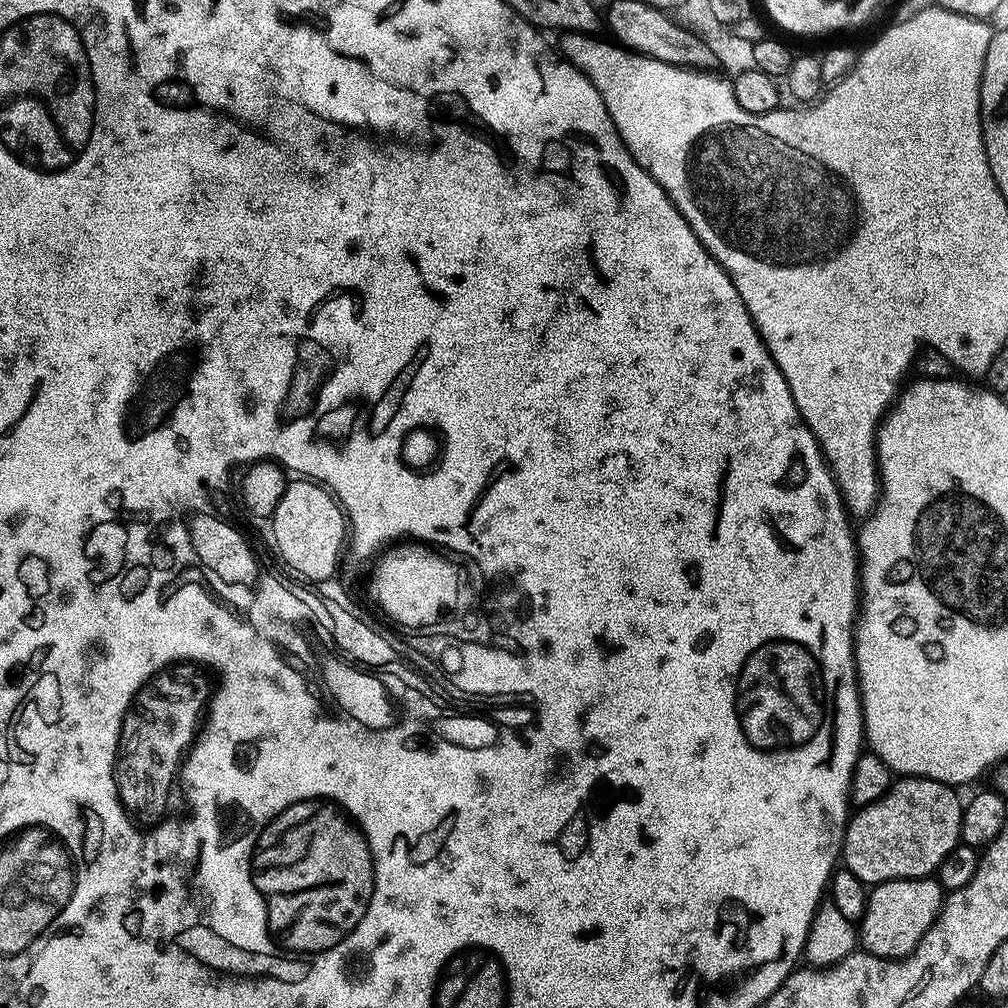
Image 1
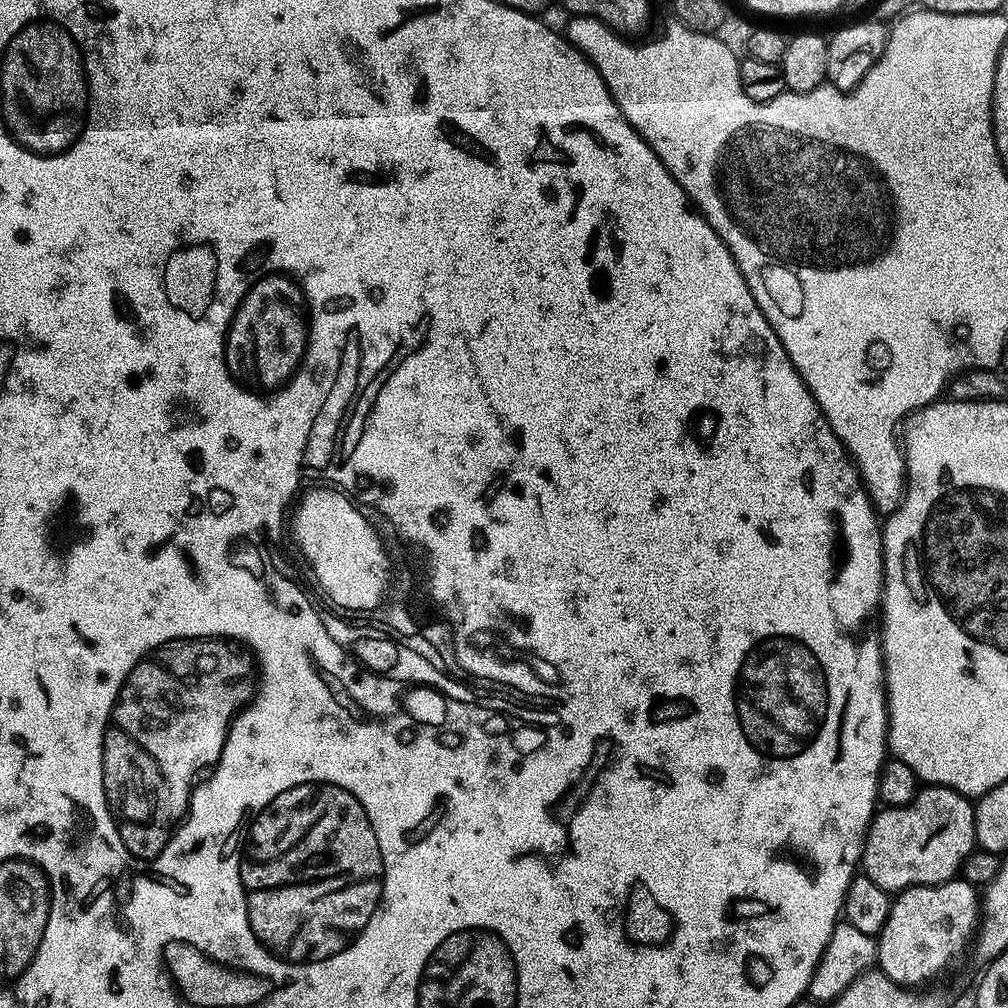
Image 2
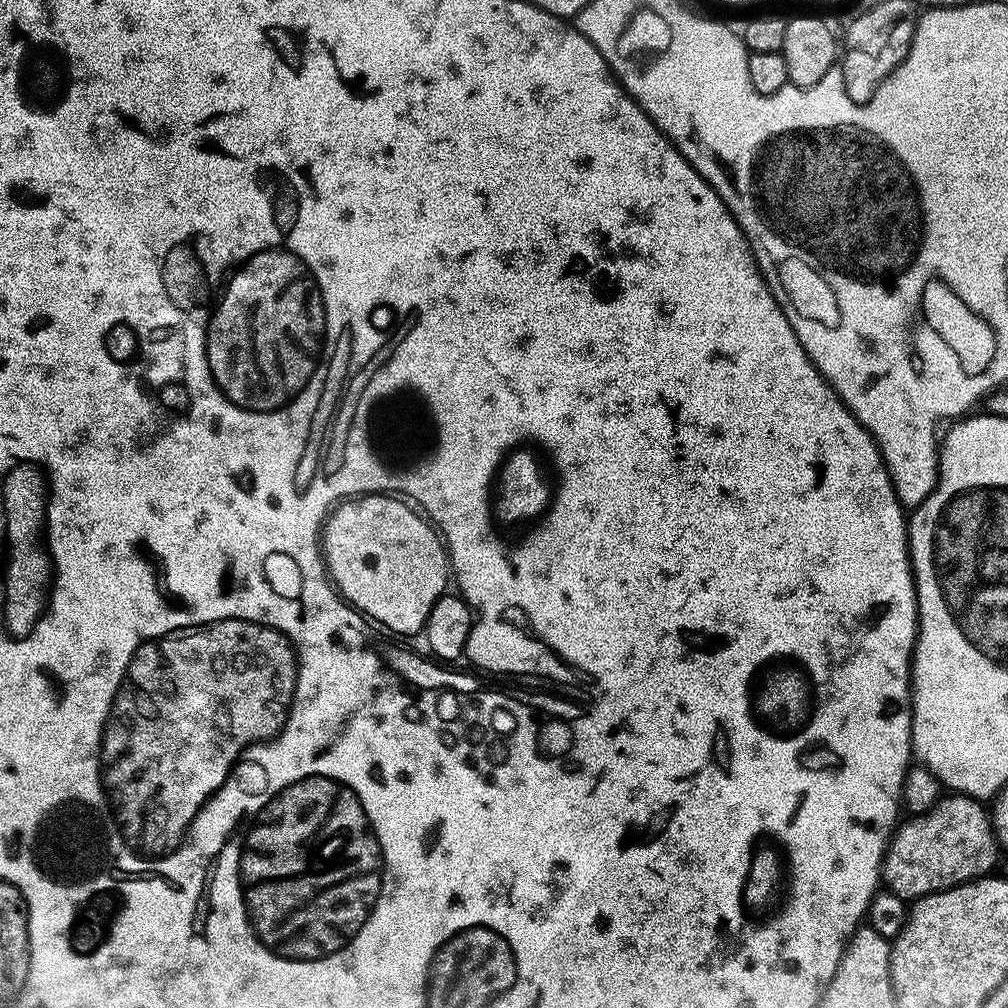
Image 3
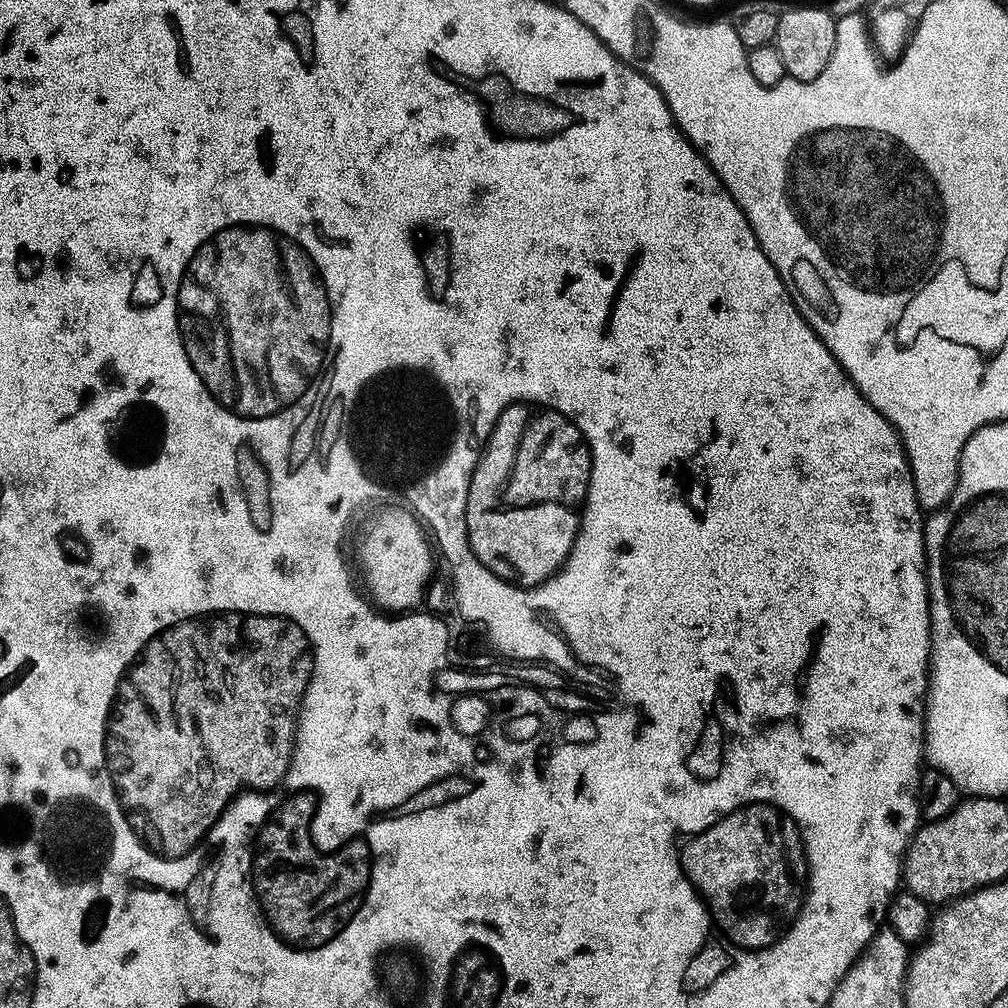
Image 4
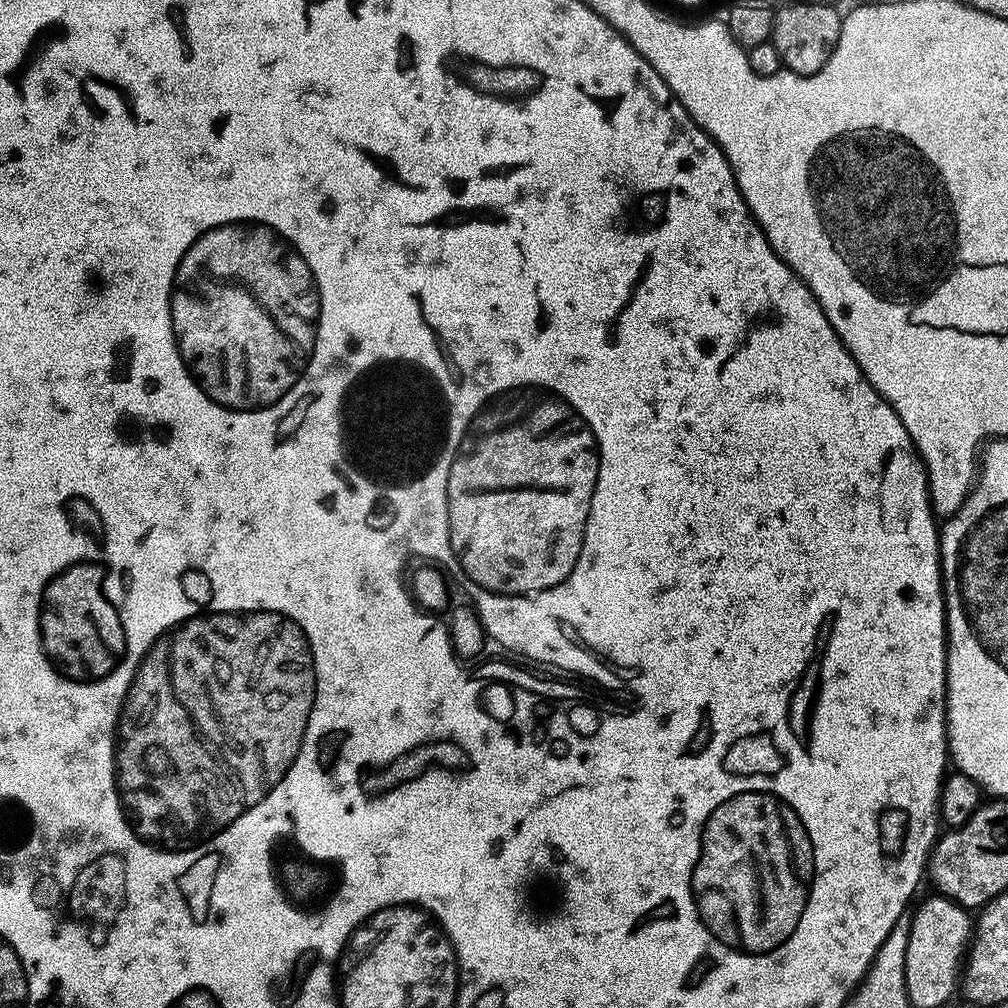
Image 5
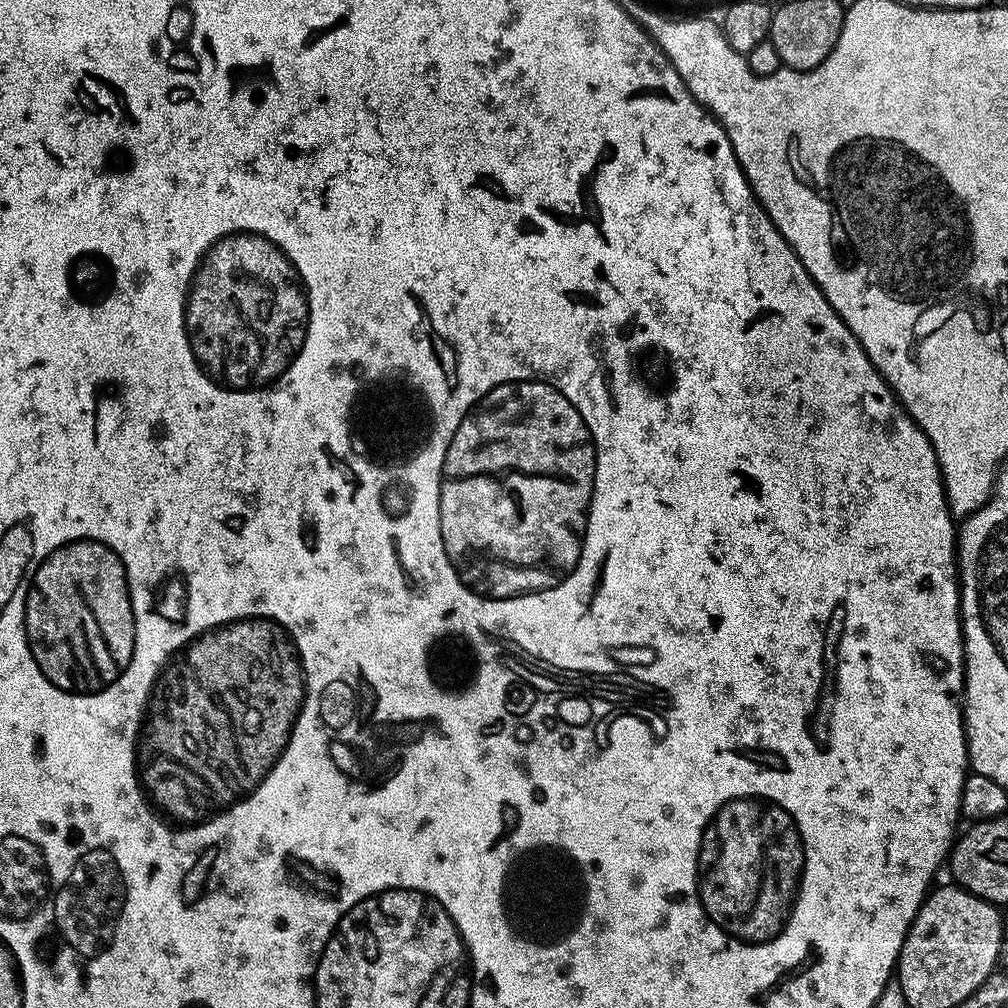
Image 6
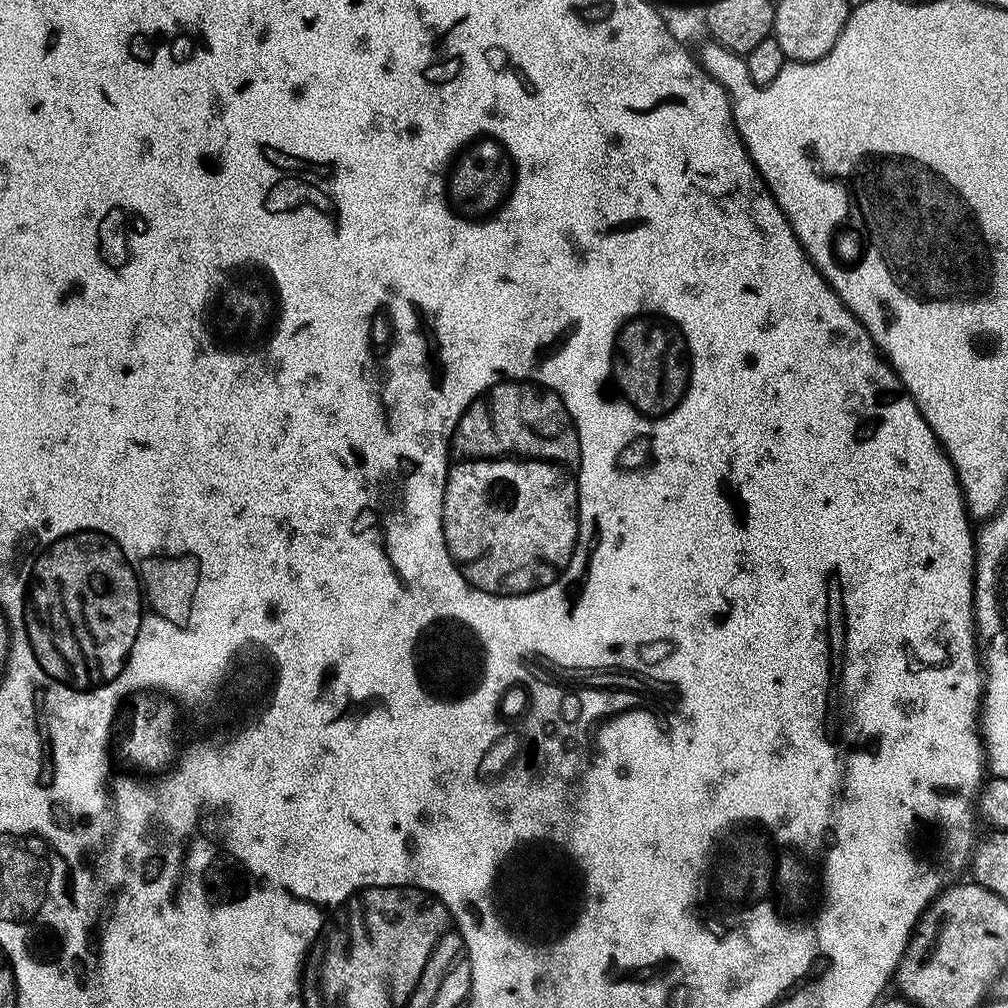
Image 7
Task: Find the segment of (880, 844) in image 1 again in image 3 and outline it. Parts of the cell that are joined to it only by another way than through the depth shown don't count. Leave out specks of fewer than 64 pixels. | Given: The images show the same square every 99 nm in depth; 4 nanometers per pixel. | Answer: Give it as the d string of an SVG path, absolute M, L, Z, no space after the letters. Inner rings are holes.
M948 794L934 810L911 817L907 822L901 823L892 837L882 873L887 891L898 898L915 902L971 880L983 880L997 871L1002 849L989 809L981 801L971 796Z

